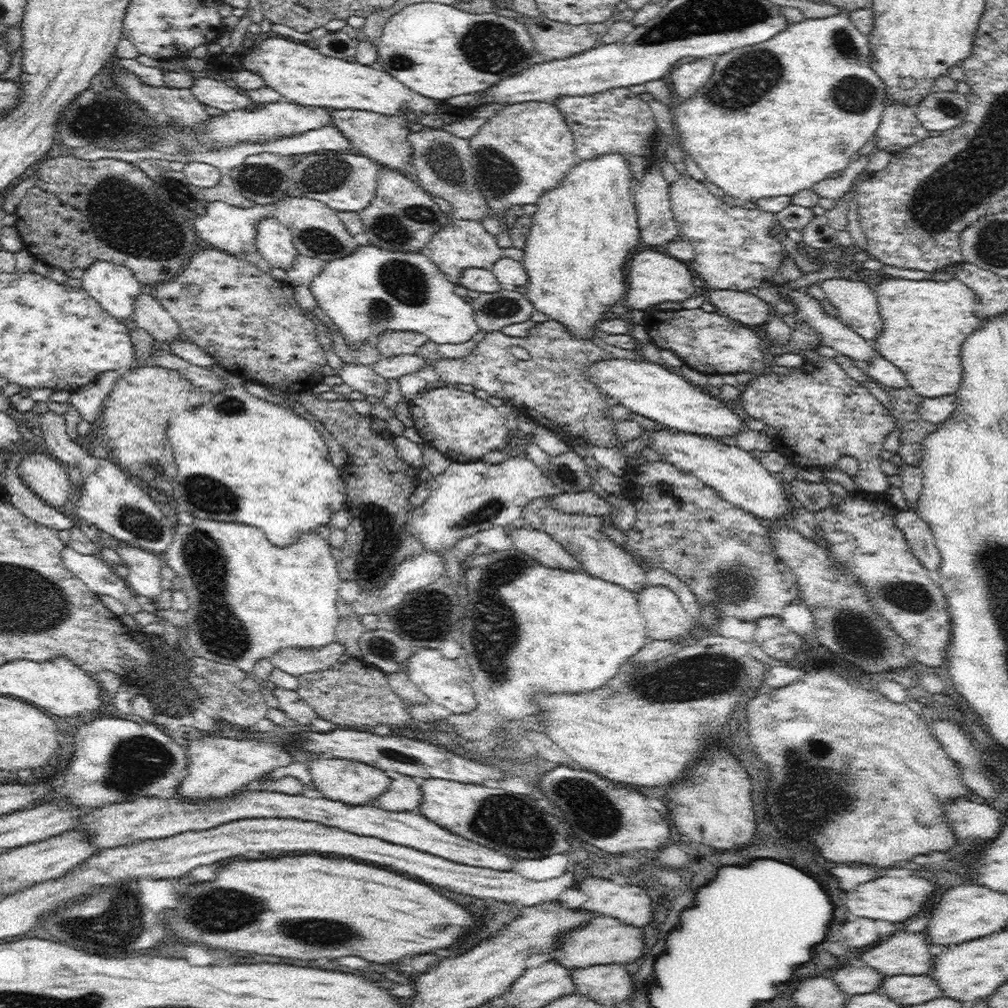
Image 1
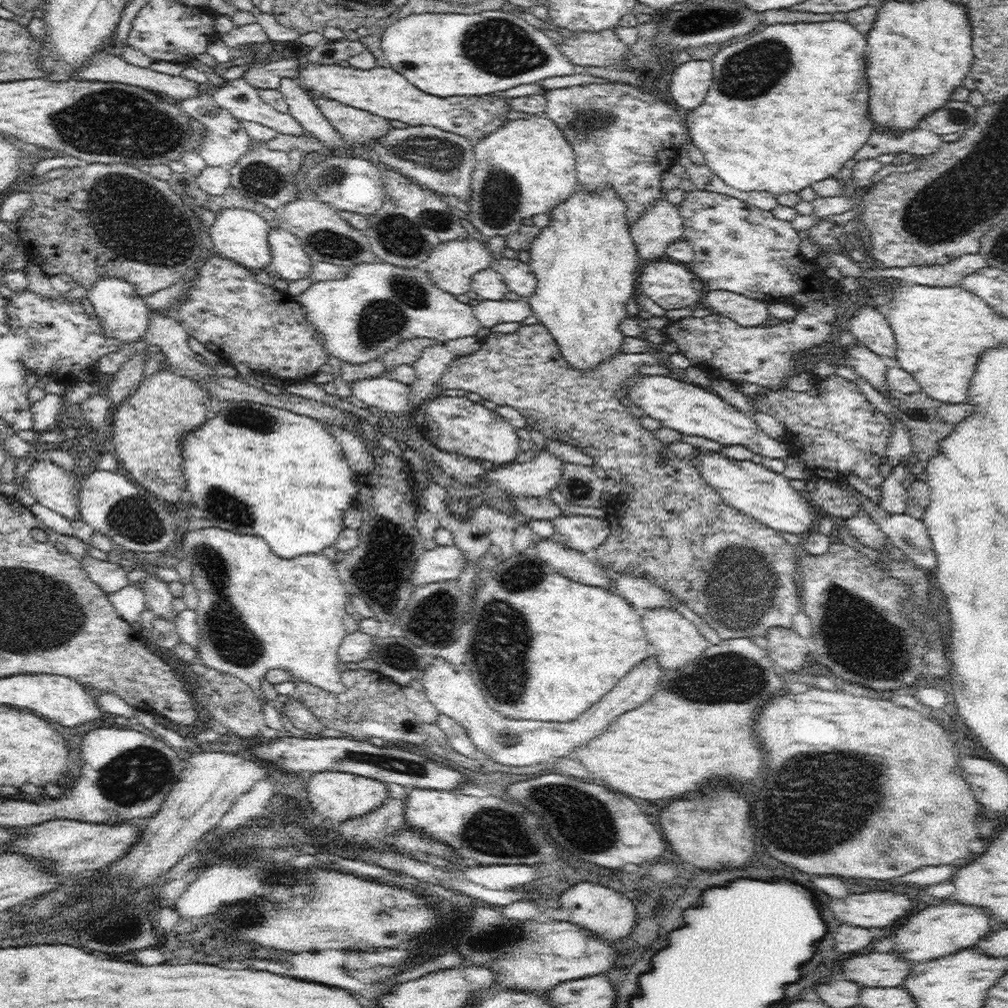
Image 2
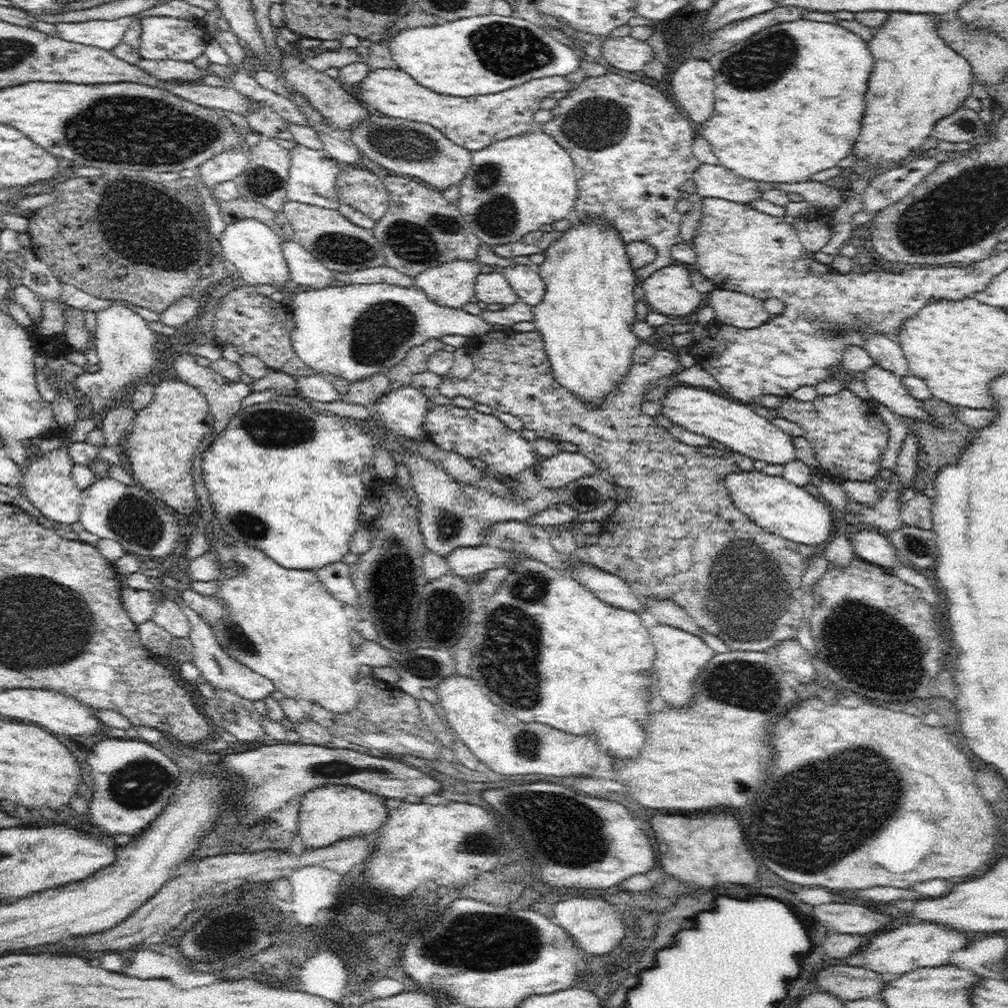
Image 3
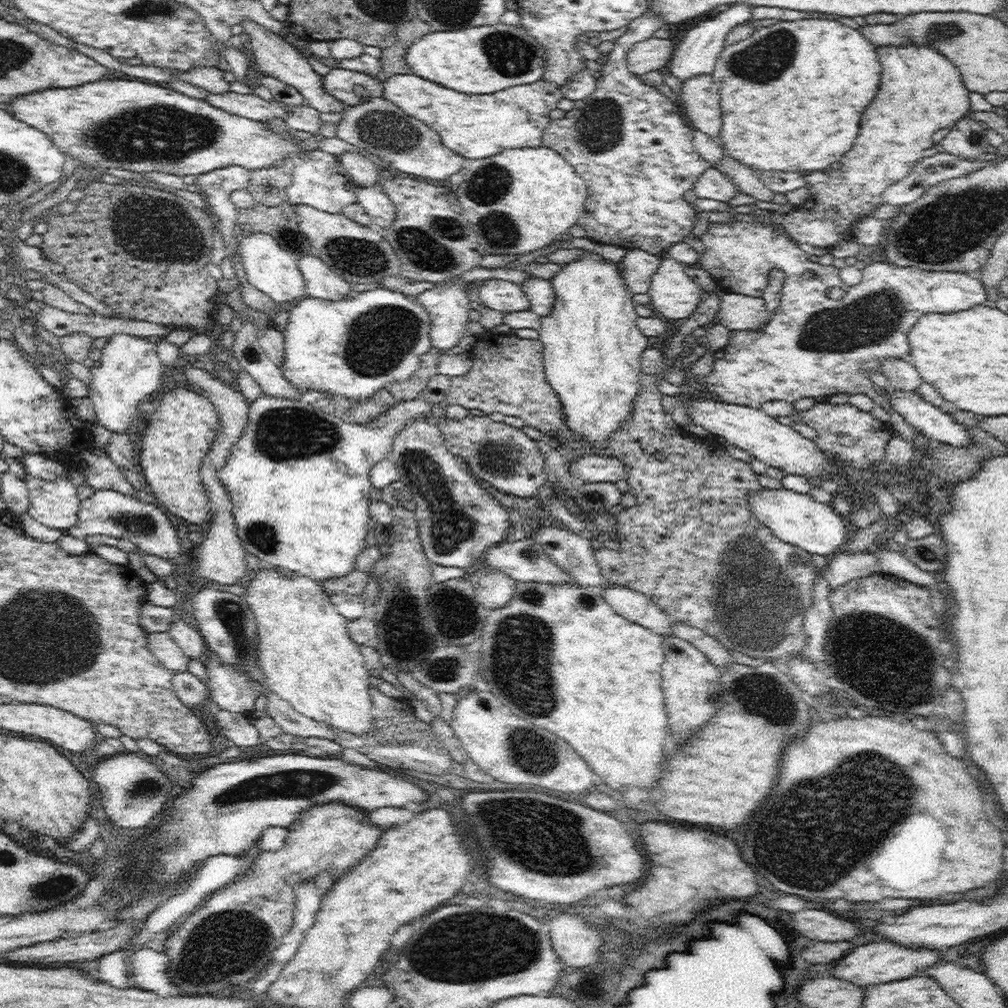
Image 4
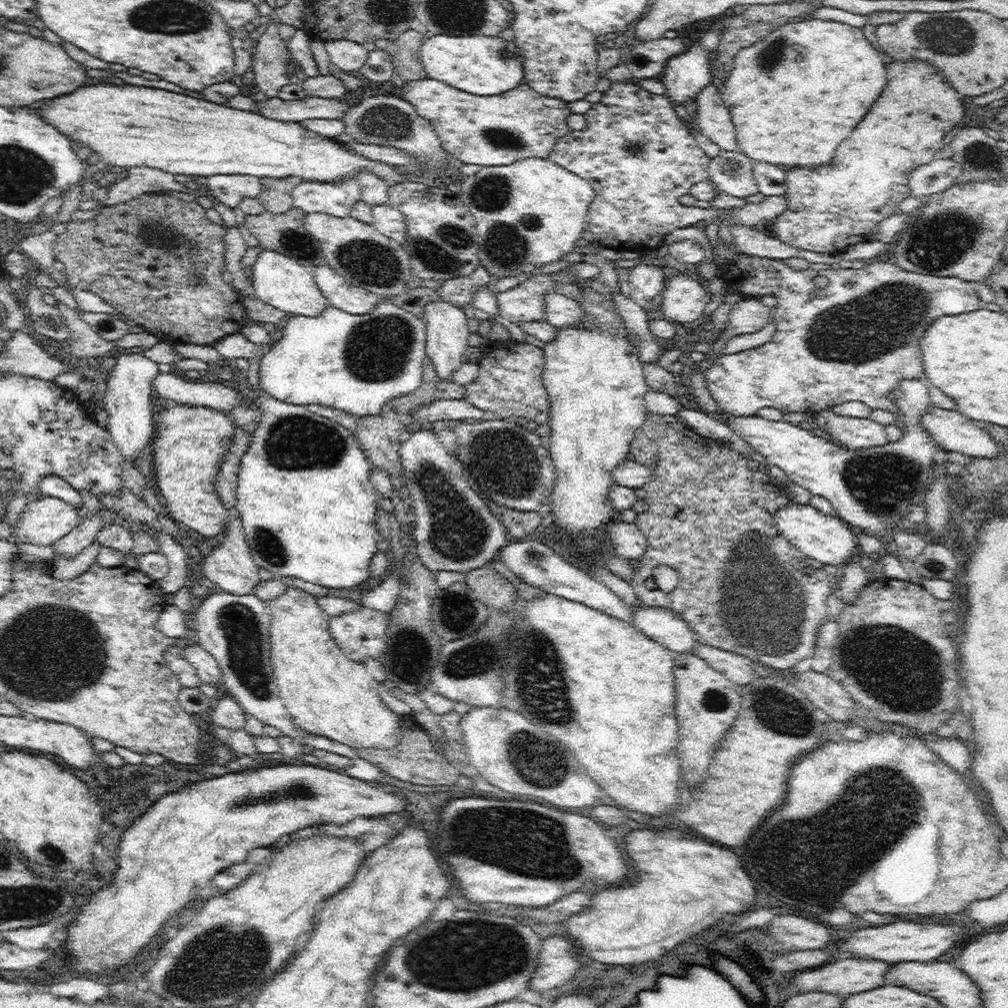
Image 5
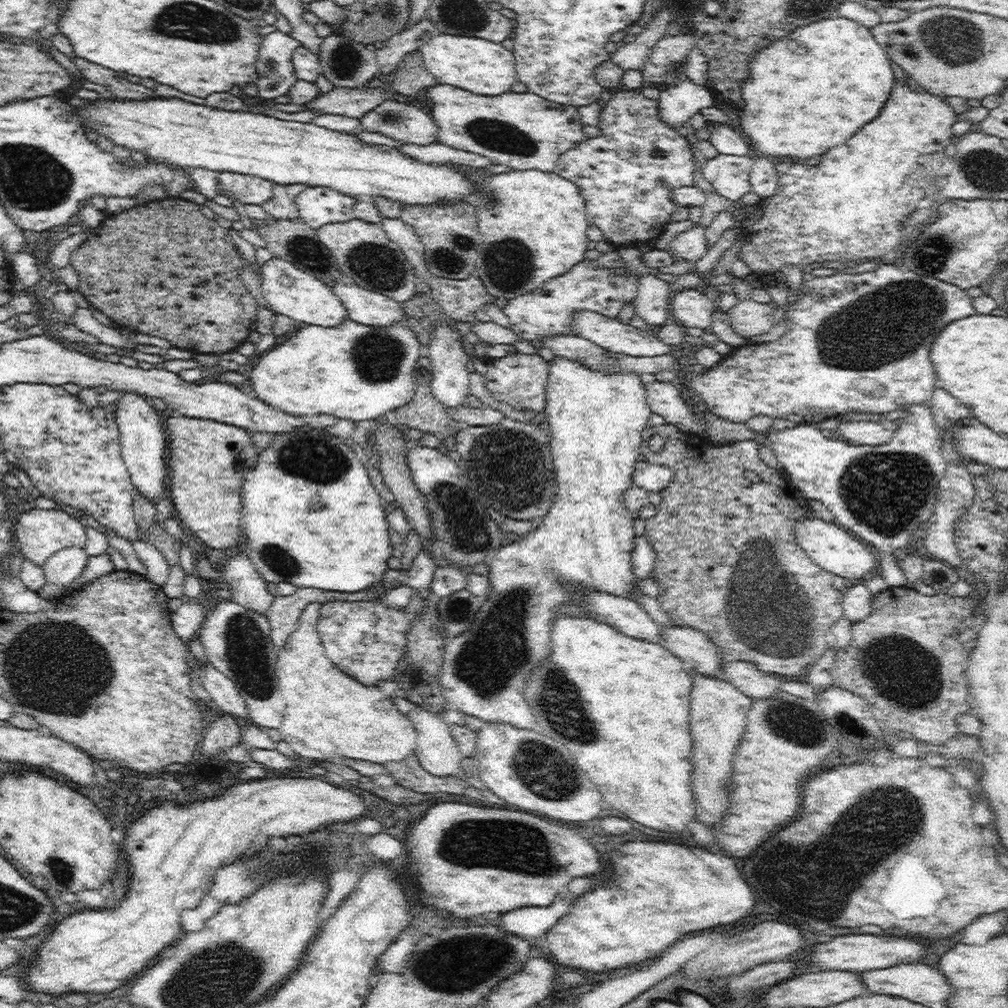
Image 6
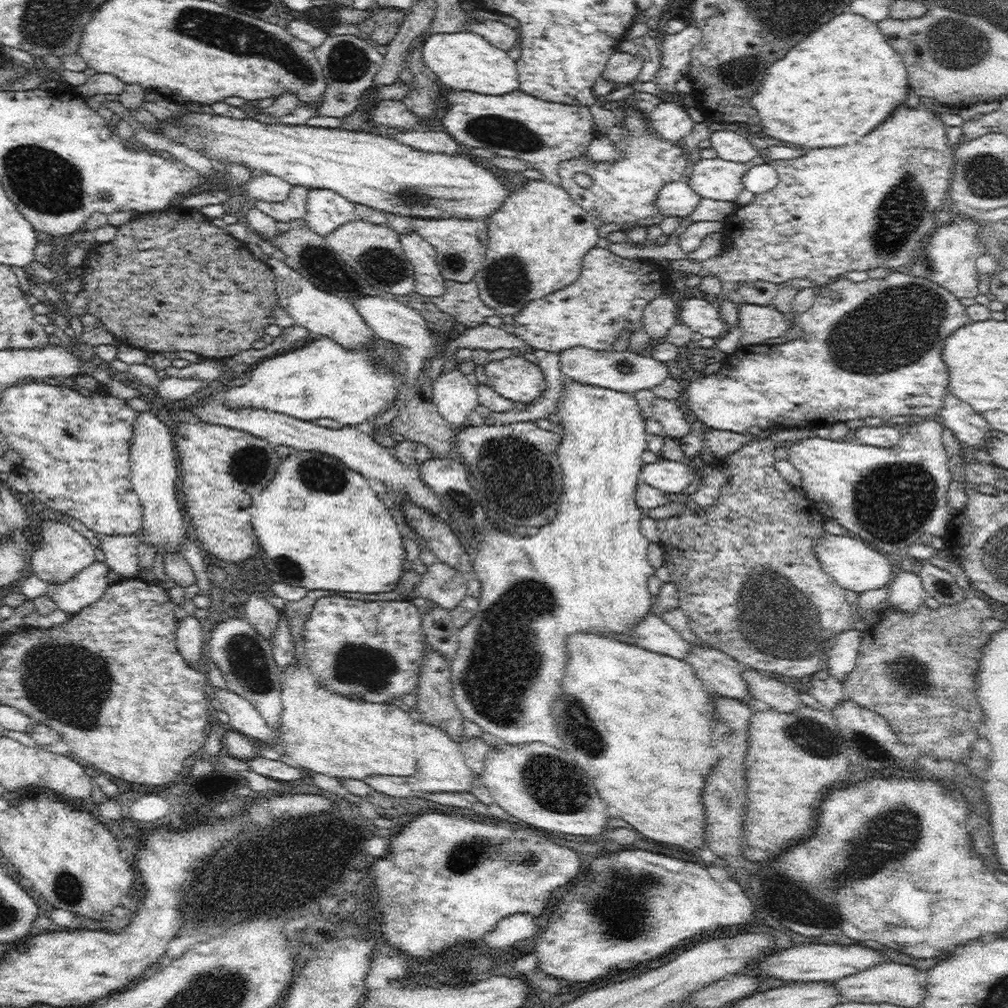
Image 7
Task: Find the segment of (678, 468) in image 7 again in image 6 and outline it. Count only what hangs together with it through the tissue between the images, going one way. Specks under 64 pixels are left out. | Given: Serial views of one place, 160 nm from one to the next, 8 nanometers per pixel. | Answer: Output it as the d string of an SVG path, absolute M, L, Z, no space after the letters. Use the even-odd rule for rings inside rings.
M645 459L638 460L632 473L633 485L640 486L648 492L662 492L664 488L670 486L672 480L674 480L674 474L671 469Z

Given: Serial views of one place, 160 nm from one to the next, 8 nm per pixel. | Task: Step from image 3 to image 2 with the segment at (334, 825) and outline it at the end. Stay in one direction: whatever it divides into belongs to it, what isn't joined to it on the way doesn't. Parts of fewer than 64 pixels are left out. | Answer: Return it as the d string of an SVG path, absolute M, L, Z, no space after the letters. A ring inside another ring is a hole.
M324 771L309 775L307 782L308 810L319 812L325 819L344 822L345 820L372 812L388 798L388 785L378 779L348 772Z

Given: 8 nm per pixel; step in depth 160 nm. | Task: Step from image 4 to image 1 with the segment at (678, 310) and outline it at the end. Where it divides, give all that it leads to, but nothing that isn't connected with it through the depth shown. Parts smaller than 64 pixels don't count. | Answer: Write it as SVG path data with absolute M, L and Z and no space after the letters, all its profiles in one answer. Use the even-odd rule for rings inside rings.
M649 248L642 250L630 261L630 282L627 284L623 303L633 310L645 310L648 306L658 305L660 302L683 302L687 298L696 296L698 288L692 283L692 272L688 263L671 257L663 249Z

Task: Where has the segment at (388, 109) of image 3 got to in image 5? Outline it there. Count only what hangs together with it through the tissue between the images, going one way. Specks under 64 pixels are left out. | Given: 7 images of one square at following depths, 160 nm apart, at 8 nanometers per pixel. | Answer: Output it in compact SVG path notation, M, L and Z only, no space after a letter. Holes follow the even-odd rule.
M428 77L406 81L402 87L401 97L427 118L443 148L458 164L485 167L507 165L521 158L546 159L558 138L572 132L566 122L572 113L568 103L538 94L525 82L510 92L492 96L470 94Z

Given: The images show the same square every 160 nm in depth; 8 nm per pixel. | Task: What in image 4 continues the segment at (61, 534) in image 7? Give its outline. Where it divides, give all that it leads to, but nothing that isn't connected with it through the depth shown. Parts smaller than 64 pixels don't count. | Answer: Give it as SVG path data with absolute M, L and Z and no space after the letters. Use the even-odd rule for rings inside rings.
M25 476L25 484L29 493L27 512L34 520L57 531L76 524L81 500L71 476L56 478L54 482Z

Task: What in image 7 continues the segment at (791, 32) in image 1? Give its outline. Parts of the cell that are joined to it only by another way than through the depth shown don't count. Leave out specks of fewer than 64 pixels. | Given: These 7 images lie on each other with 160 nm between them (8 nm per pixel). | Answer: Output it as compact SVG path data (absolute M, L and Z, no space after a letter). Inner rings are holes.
M851 11L832 18L818 32L812 32L806 40L798 42L798 46L792 46L782 60L768 68L760 90L752 97L763 135L806 148L844 146L854 138L866 136L906 98L906 66L898 56L880 34L878 23Z

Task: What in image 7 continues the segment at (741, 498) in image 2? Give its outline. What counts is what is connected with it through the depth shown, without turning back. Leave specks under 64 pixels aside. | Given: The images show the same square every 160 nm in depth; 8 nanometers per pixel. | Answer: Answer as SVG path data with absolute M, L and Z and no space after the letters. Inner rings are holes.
M826 533L822 540L818 540L815 553L821 567L846 590L859 593L876 590L888 586L888 582L892 580L892 560L886 559L886 554L864 543L859 537L849 538Z

